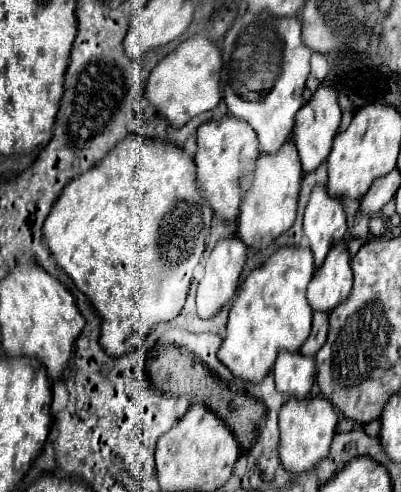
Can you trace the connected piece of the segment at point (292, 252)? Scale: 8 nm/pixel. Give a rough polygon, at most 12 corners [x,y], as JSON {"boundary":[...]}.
{"boundary":[[308,247],[278,249],[234,299],[218,359],[260,383],[312,329]]}

